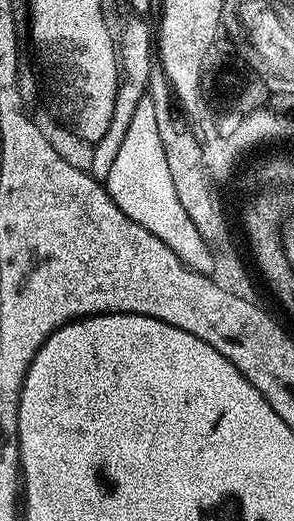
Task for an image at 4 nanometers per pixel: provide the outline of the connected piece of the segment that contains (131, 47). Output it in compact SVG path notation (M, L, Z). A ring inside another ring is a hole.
M130 18L122 28L122 48L120 47L120 79L118 81L118 93L116 104L110 110L112 122L108 125L104 138L93 145L88 171L95 180L105 182L108 178L108 170L112 170L112 162L116 162L116 154L120 150L120 142L124 142L124 133L128 130L128 122L132 122L132 114L136 114L136 106L147 95L148 81L150 78L150 61L146 55L152 52L152 24L146 18ZM126 55L126 56L125 56Z

